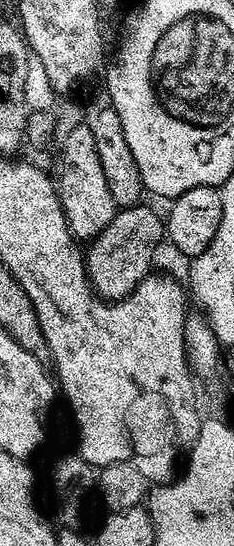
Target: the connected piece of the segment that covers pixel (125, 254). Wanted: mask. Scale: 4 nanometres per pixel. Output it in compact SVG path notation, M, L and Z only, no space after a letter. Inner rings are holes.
M147 204L120 209L112 221L90 241L85 252L86 272L94 292L107 302L122 300L152 271L155 250L164 239L164 221Z

